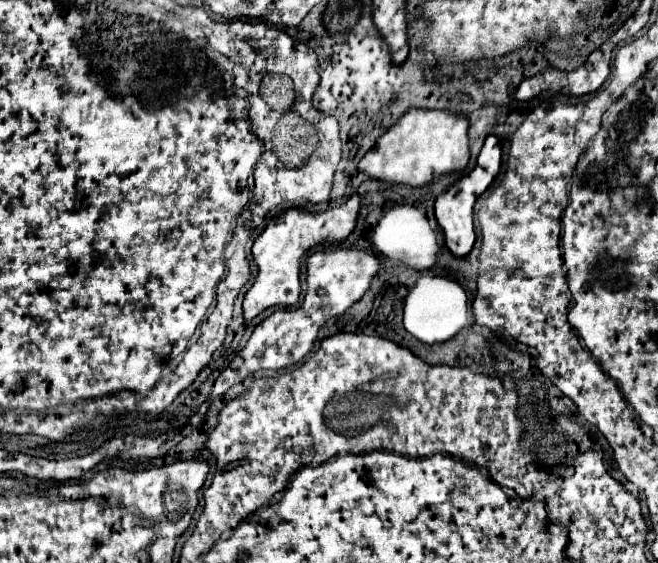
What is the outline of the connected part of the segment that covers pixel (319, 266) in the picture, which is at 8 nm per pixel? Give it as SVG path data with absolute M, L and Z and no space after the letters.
M327 249L311 253L307 259L307 293L303 297L303 303L291 311L275 311L267 319L263 319L257 329L253 329L253 335L241 349L239 357L235 357L229 367L223 369L217 377L211 397L215 399L223 395L231 385L241 383L247 375L259 369L283 369L299 363L311 351L311 343L317 339L321 325L329 317L341 315L355 301L359 301L369 289L371 279L377 271L379 259L365 249Z

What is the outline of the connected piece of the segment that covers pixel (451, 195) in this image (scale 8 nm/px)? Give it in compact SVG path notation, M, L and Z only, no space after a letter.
M489 135L485 139L485 145L479 153L479 161L477 161L477 167L465 175L455 187L451 187L449 191L445 191L443 195L437 197L435 201L435 217L437 217L437 223L439 227L443 229L445 233L445 245L447 249L455 255L455 257L465 257L469 255L469 251L473 249L473 243L475 243L475 229L473 229L473 205L477 201L477 197L487 191L487 187L491 185L491 181L497 177L499 173L499 167L501 167L501 147L499 147L499 139Z

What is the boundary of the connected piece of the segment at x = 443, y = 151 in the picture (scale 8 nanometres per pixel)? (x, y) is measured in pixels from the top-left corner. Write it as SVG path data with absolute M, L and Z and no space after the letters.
M411 109L407 115L401 117L385 135L381 135L375 147L365 155L359 163L359 171L365 173L369 179L393 183L393 185L409 185L409 187L423 187L431 181L447 175L457 173L467 167L469 161L469 145L467 145L467 127L469 121L465 117L453 115L449 111L425 111L425 109Z

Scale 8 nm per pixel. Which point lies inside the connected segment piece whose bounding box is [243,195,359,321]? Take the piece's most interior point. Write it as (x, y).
(277, 252)

